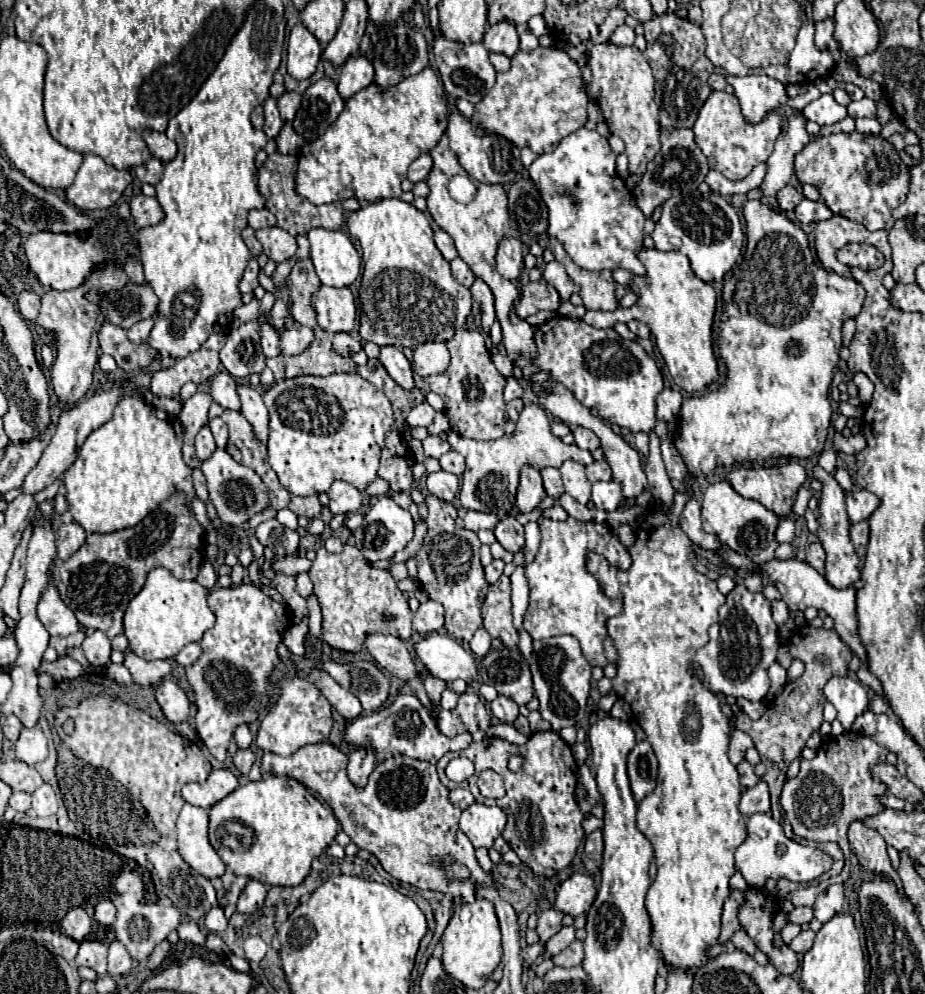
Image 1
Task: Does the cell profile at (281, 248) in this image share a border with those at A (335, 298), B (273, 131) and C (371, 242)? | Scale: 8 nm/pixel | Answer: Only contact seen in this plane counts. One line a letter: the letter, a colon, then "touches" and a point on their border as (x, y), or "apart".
A: apart
B: apart
C: apart

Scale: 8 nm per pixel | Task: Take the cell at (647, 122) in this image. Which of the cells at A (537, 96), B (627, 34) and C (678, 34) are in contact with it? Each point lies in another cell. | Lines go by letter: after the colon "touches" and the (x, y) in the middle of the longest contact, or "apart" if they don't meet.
A: touches (589, 93)
B: touches (619, 45)
C: touches (653, 89)

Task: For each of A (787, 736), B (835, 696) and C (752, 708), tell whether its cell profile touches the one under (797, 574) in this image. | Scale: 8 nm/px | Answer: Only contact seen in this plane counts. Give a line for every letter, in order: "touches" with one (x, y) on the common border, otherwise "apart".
A: touches (843, 641)
B: apart
C: apart

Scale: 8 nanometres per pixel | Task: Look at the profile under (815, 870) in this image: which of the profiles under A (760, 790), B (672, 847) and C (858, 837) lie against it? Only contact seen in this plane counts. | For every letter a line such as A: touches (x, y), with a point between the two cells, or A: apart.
A: touches (757, 813)
B: touches (740, 844)
C: apart

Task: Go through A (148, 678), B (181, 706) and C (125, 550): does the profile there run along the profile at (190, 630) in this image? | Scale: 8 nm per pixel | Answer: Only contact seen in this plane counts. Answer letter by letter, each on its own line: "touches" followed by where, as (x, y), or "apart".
A: touches (144, 658)
B: apart
C: touches (144, 583)

